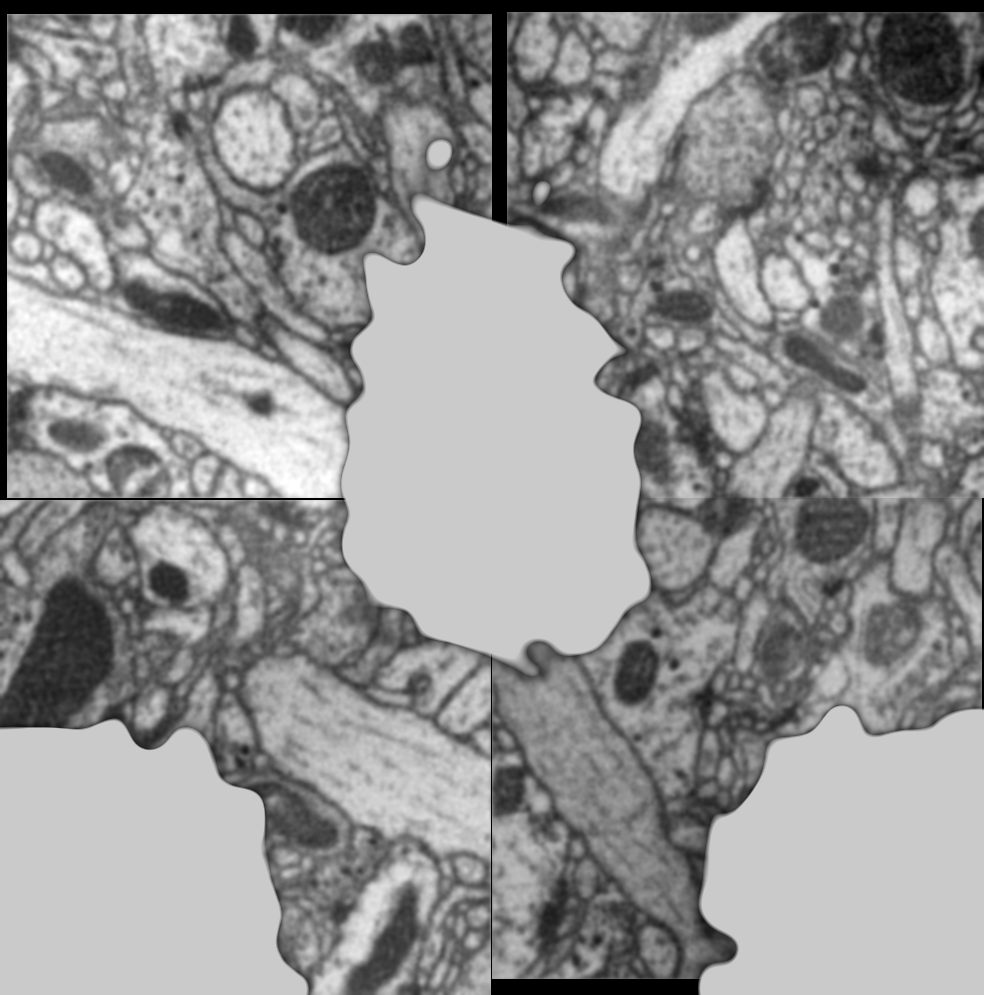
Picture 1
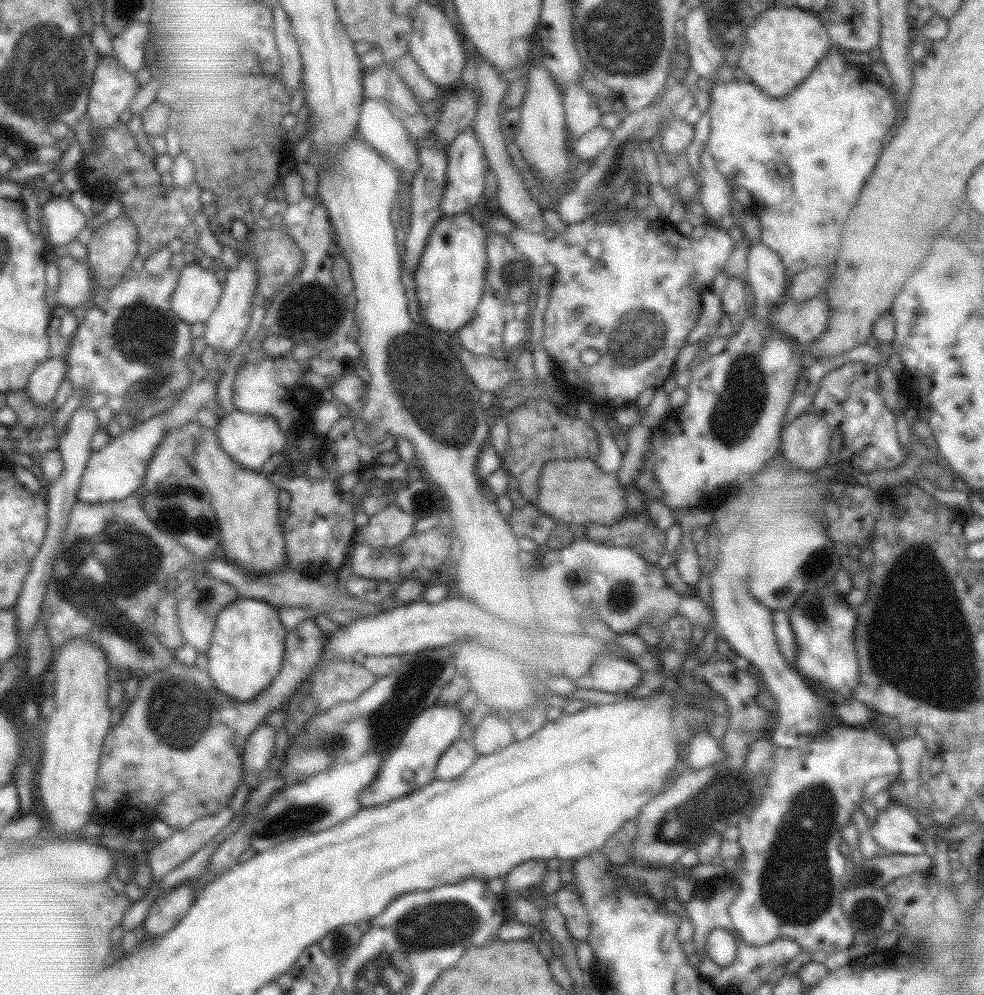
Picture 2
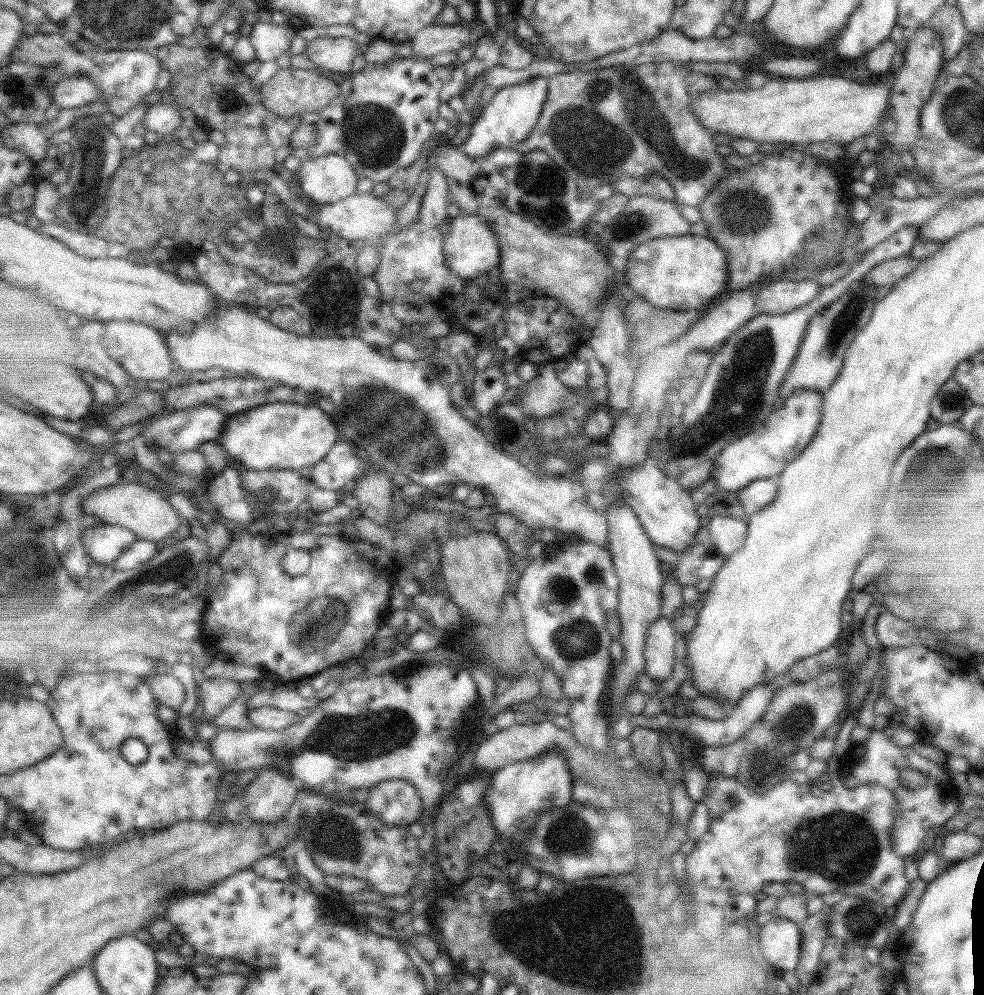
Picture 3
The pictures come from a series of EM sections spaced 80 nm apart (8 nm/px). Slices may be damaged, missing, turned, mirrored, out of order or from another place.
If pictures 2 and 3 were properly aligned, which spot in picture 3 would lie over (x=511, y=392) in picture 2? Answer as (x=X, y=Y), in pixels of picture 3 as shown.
(x=385, y=505)

